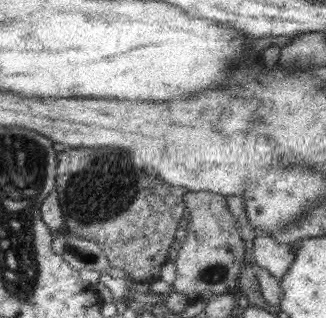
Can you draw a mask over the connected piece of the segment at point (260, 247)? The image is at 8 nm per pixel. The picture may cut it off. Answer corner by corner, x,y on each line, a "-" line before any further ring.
256,235
253,239
253,255
256,260
253,266
256,268
265,268
273,276
278,278
279,282
284,276
284,273
287,273
291,262
293,261
293,250
291,248
293,244
279,244
272,238
270,235

